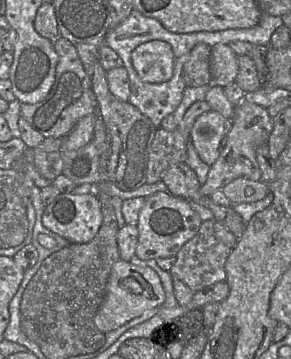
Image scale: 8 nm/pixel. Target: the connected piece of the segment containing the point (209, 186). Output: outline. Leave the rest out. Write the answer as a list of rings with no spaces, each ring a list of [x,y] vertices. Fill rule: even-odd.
[[[244,99],[235,107],[234,117],[230,121],[230,129],[225,145],[217,161],[211,166],[206,182],[200,186],[200,193],[210,197],[215,191],[224,188],[238,178],[261,181],[261,171],[256,159],[256,150],[267,144],[273,130],[273,118],[267,108]]]

